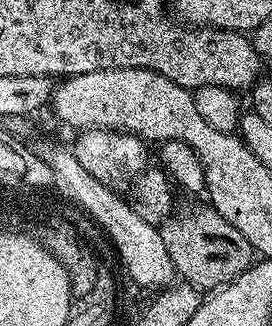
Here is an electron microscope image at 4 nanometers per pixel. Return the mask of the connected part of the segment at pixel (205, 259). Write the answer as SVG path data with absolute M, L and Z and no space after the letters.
M207 203L176 208L163 222L159 234L165 239L165 251L169 251L176 274L200 291L227 285L253 263L251 244Z

